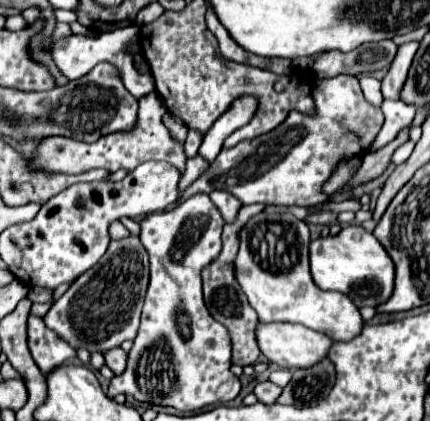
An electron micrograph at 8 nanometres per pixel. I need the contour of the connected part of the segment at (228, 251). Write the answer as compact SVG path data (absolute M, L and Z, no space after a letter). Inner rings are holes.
M254 203L242 206L243 212L238 213L236 221L224 227L224 233L222 233L224 247L222 247L218 259L202 269L202 287L204 287L204 301L206 301L210 315L216 321L220 321L222 325L226 325L228 333L232 337L232 363L244 367L244 365L254 365L258 355L260 355L256 339L254 339L254 323L258 323L258 317L256 317L256 311L246 303L246 295L242 295L242 289L238 287L238 283L234 283L234 275L230 275L230 259L234 259L234 255L238 253L238 231L240 231L240 227L254 215L263 211L265 205Z

